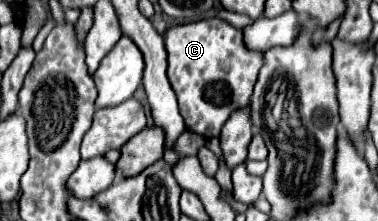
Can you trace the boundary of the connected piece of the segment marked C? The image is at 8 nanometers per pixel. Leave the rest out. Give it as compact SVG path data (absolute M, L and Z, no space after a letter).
M208 18L200 22L188 22L188 24L178 24L172 26L166 36L166 50L168 50L168 80L172 84L172 90L176 92L180 114L186 122L186 128L190 132L196 132L200 136L220 136L220 130L228 116L236 110L242 108L244 104L250 102L252 88L256 84L258 72L264 64L264 52L250 50L244 44L244 34L242 30L234 28L226 20L220 18Z

